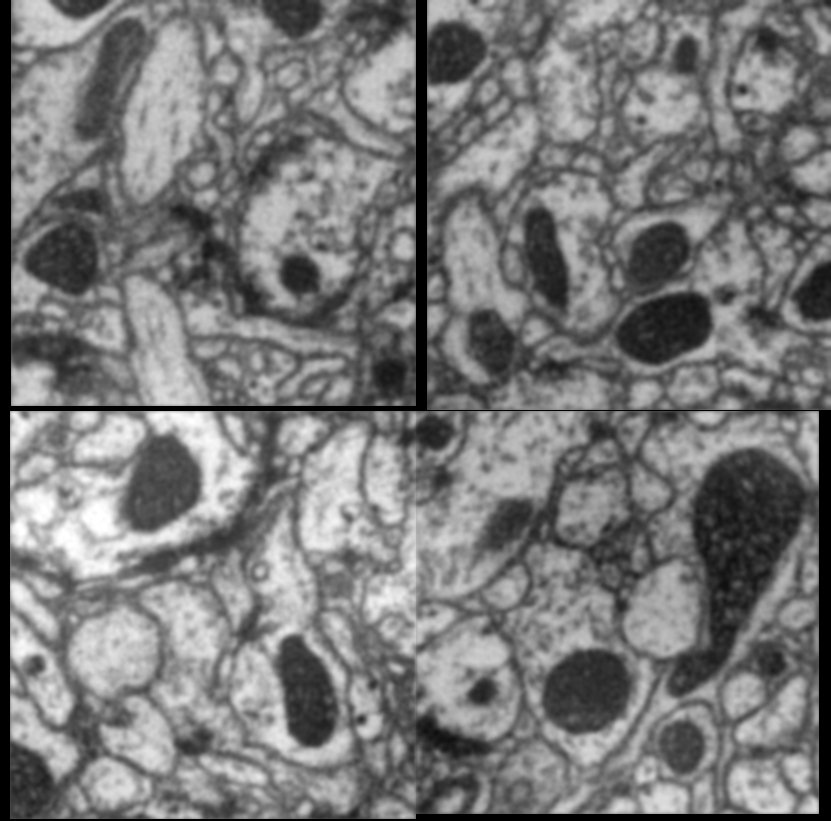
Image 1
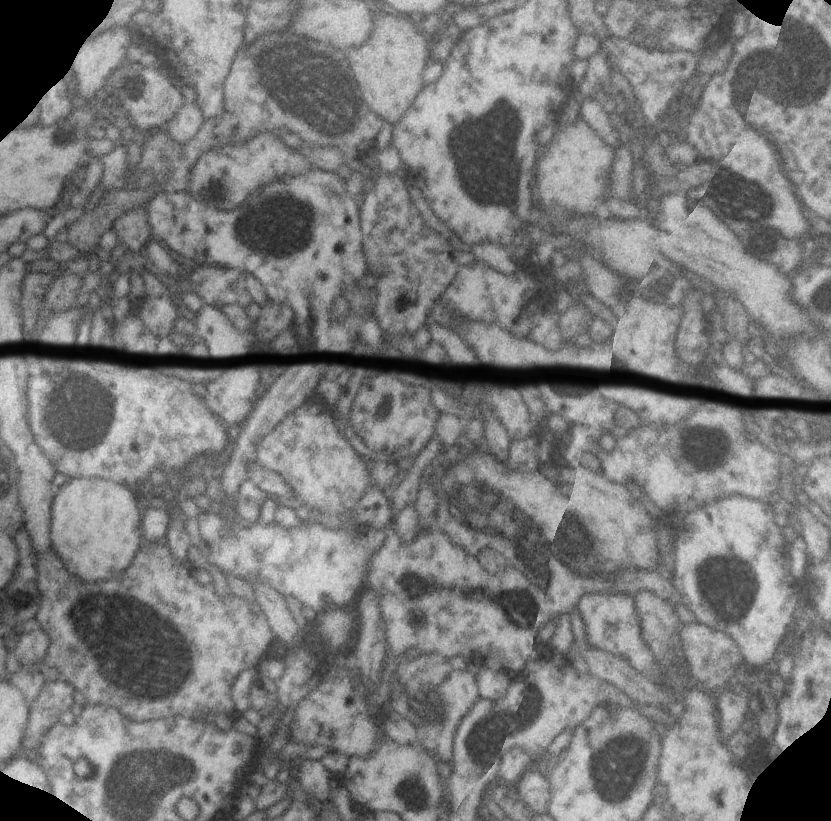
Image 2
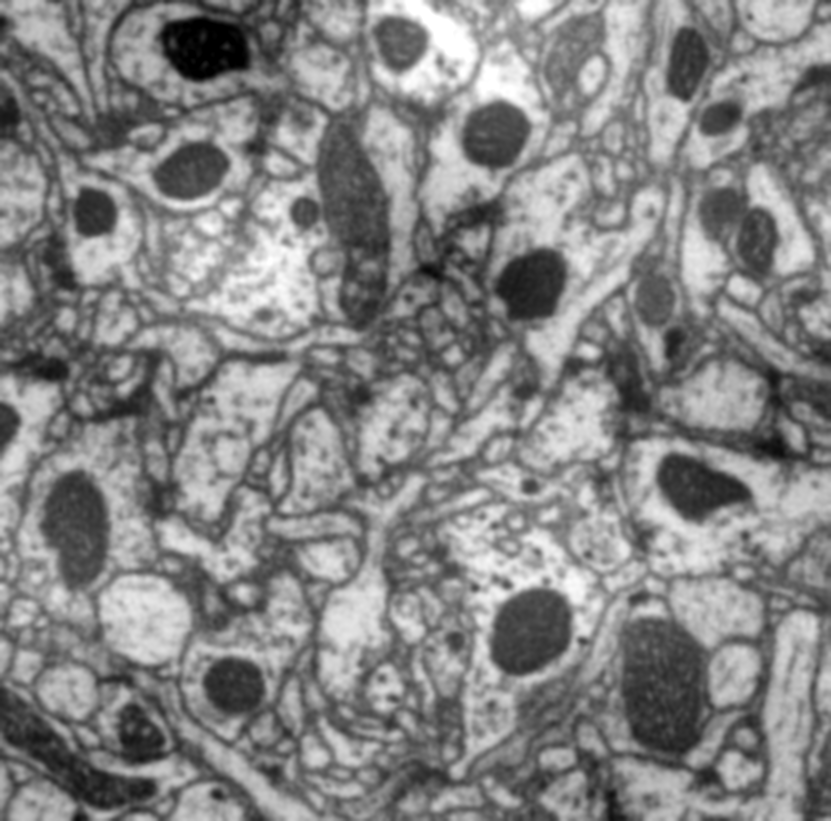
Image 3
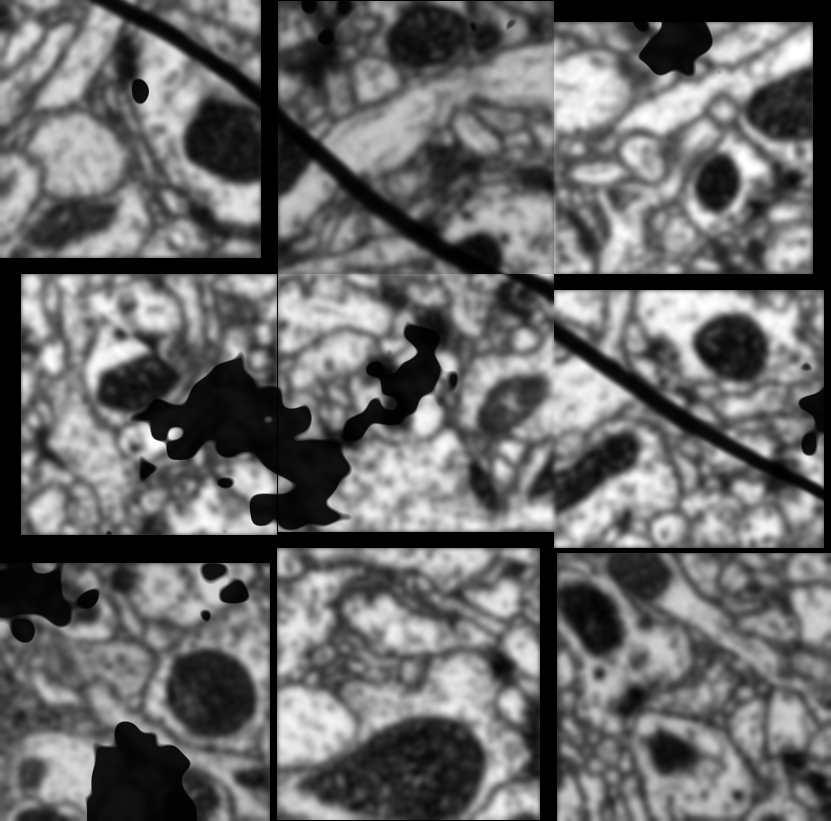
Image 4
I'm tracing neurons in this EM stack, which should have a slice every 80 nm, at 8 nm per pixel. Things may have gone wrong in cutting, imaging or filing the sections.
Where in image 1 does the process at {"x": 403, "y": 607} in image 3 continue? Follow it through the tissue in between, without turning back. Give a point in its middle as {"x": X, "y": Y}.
{"x": 423, "y": 625}

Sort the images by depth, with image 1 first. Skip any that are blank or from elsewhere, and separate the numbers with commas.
1, 4, 2, 3

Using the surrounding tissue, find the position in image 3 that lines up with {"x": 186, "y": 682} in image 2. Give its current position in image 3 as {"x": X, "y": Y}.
{"x": 72, "y": 465}

